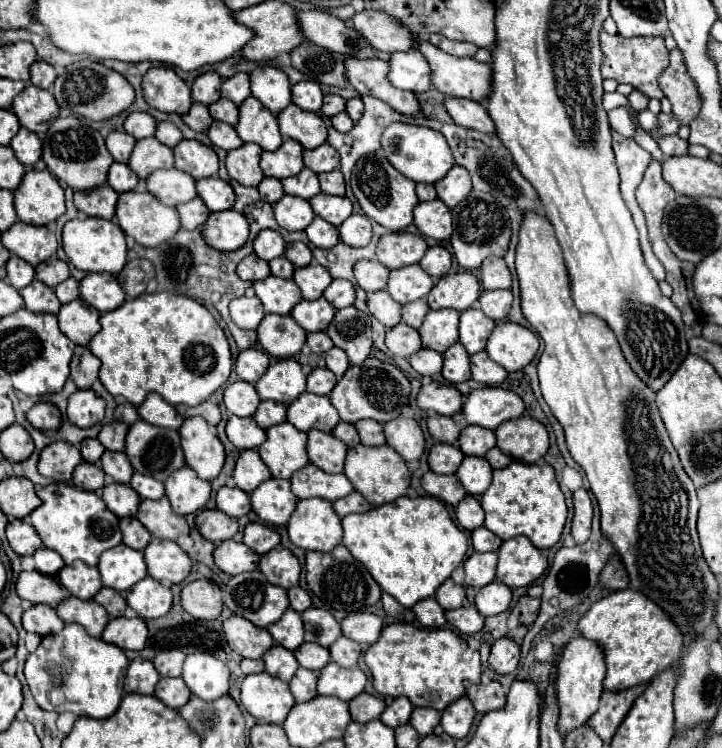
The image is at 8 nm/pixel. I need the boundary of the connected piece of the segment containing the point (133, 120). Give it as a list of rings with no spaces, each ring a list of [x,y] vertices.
[[[143,111],[129,113],[123,125],[125,125],[125,131],[129,135],[133,135],[135,139],[153,137],[155,135],[155,129],[157,129],[157,121],[149,113],[143,113]]]

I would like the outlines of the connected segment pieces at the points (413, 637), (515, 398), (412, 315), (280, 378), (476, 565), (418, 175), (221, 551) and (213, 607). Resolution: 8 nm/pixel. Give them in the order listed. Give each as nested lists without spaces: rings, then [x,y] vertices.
[[[407,623],[387,625],[381,637],[365,651],[365,663],[373,673],[373,687],[379,695],[405,695],[415,707],[443,711],[451,701],[465,695],[469,683],[479,683],[483,665],[479,651],[471,649],[451,629],[417,629]]]
[[[483,387],[475,389],[465,397],[463,415],[469,425],[493,425],[495,429],[499,423],[521,417],[525,405],[519,395],[509,389],[501,387]]]
[[[425,299],[407,303],[407,305],[403,305],[403,321],[405,321],[409,327],[419,329],[421,323],[423,323],[423,317],[427,315],[427,311],[429,311],[429,305],[427,305]]]
[[[277,359],[269,365],[265,375],[255,383],[259,397],[291,405],[305,393],[305,375],[295,359]]]
[[[473,553],[465,561],[465,585],[485,587],[495,581],[497,569],[497,553]]]
[[[391,123],[381,135],[381,147],[383,147],[389,163],[399,173],[403,173],[407,179],[411,179],[415,183],[435,183],[435,181],[443,179],[455,163],[453,155],[449,151],[449,145],[445,143],[445,137],[431,127]]]
[[[223,541],[215,553],[215,565],[227,573],[227,575],[237,575],[237,573],[245,573],[245,571],[253,571],[259,565],[261,555],[257,555],[255,551],[251,551],[249,547],[245,547],[245,543],[237,543],[237,541]]]
[[[195,579],[181,591],[181,605],[195,619],[217,619],[221,615],[221,589],[209,579]]]

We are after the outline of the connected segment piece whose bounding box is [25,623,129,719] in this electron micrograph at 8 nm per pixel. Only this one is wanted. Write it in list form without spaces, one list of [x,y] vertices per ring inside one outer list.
[[[77,623],[67,625],[61,633],[65,637],[63,653],[71,659],[71,671],[61,685],[45,691],[45,679],[41,679],[41,675],[45,675],[45,667],[41,671],[31,671],[29,667],[29,673],[25,677],[35,701],[45,711],[55,711],[55,713],[71,711],[77,717],[93,717],[93,719],[111,717],[123,699],[123,677],[129,665],[125,653],[113,643],[105,643],[103,639],[91,637]]]

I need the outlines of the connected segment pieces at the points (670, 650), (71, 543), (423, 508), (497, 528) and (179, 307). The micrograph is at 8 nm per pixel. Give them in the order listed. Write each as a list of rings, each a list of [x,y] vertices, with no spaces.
[[[625,589],[615,591],[597,601],[579,621],[579,635],[595,641],[605,655],[607,677],[603,681],[603,689],[623,691],[629,687],[637,687],[653,679],[659,671],[669,669],[683,651],[683,635],[671,623],[669,615],[661,611],[653,601],[649,601],[643,593]]]
[[[51,483],[39,489],[37,495],[43,503],[29,515],[29,521],[43,539],[43,545],[57,551],[67,565],[77,559],[85,561],[87,565],[97,565],[103,551],[121,543],[119,517],[115,517],[105,507],[103,499],[97,493],[77,489],[69,483]]]
[[[399,497],[367,513],[347,515],[343,529],[343,545],[367,567],[381,589],[405,607],[433,597],[437,587],[461,565],[469,547],[463,531],[451,521],[445,503],[435,497]]]
[[[511,461],[509,467],[495,469],[489,489],[481,495],[481,507],[489,531],[499,535],[503,541],[525,535],[541,551],[551,549],[559,541],[567,521],[565,495],[559,489],[553,467],[547,463],[527,465],[523,461]]]
[[[143,293],[115,311],[103,313],[101,331],[89,349],[101,359],[99,379],[113,397],[141,405],[155,391],[171,405],[199,405],[207,401],[231,373],[227,337],[207,307],[185,295]]]

